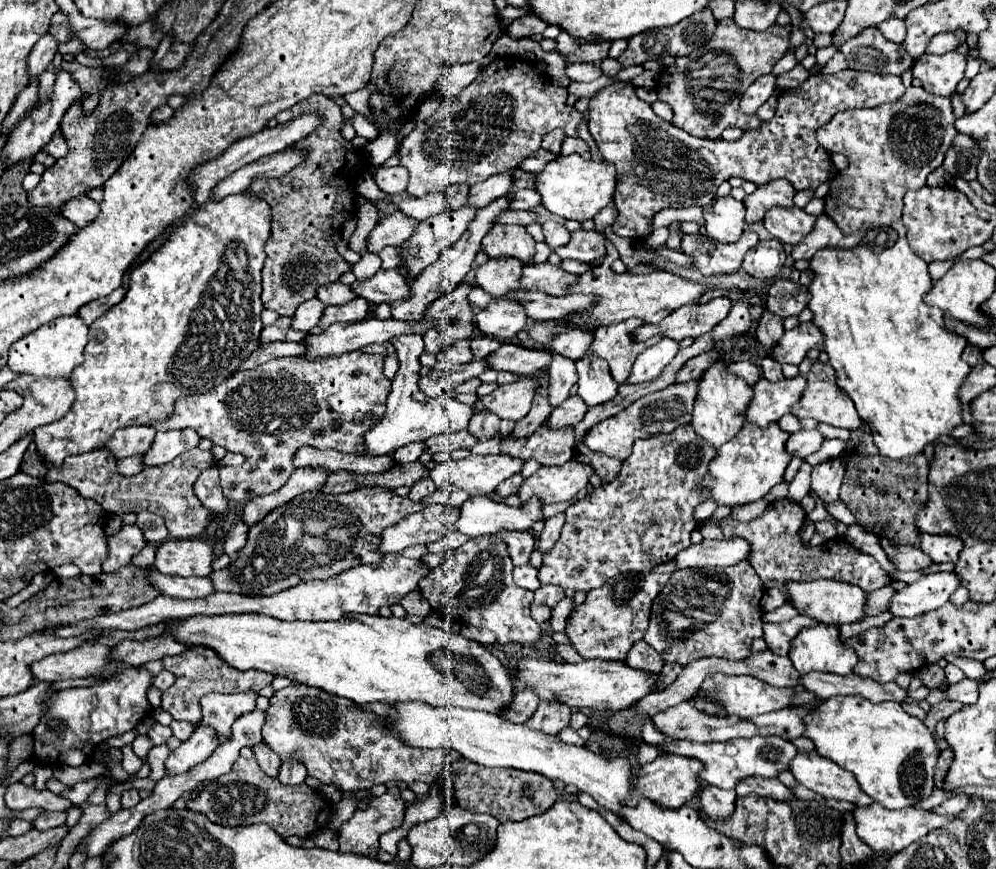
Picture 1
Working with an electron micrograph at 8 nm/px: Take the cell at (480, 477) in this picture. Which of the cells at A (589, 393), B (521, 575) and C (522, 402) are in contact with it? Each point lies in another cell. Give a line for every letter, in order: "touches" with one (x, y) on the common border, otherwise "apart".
A: apart
B: apart
C: apart

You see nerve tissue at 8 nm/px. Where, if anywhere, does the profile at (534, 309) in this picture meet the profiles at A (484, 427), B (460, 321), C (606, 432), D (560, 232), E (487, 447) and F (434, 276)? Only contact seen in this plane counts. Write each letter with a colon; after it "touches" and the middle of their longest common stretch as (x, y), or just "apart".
A: apart
B: apart
C: apart
D: apart
E: apart
F: apart

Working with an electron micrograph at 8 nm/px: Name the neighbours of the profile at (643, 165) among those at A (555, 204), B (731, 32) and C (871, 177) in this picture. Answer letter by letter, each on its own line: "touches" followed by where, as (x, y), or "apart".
A: touches (615, 177)
B: touches (691, 134)
C: touches (847, 110)

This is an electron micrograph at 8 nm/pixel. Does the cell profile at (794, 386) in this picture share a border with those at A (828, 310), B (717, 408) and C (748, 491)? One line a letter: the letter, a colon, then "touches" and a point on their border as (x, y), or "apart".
A: apart
B: touches (746, 405)
C: touches (759, 426)

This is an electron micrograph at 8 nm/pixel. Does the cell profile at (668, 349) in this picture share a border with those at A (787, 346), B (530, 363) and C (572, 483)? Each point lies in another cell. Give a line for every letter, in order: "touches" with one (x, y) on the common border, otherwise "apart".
A: apart
B: apart
C: apart

